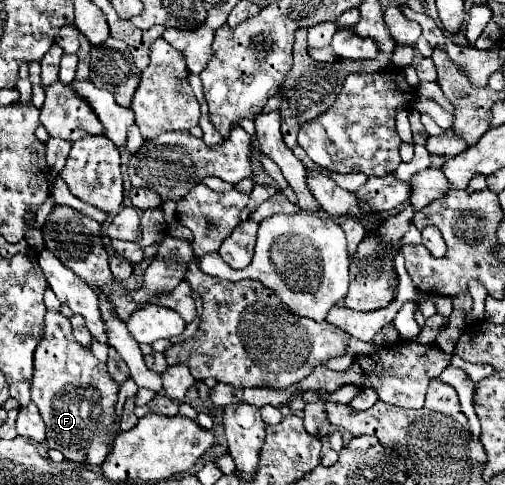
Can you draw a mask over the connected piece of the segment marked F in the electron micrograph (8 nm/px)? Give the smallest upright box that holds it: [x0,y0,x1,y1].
[32,312,118,466]

